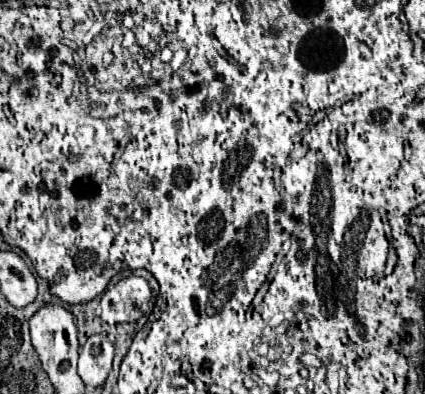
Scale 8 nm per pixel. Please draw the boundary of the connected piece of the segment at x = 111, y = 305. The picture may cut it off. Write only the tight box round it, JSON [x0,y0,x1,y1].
[101,276,151,324]

